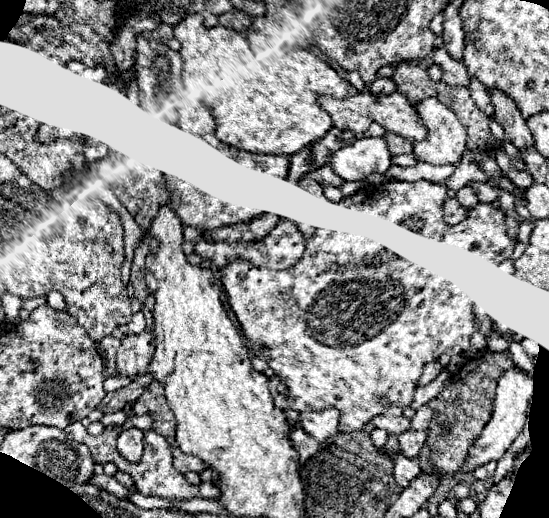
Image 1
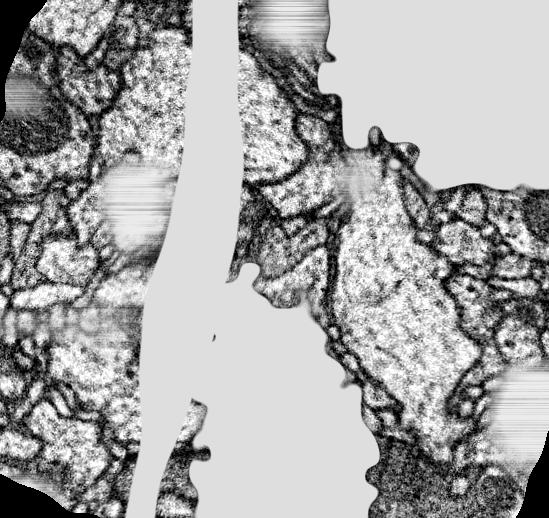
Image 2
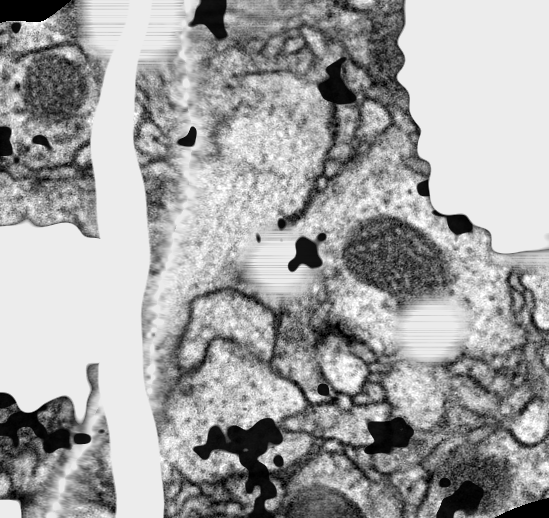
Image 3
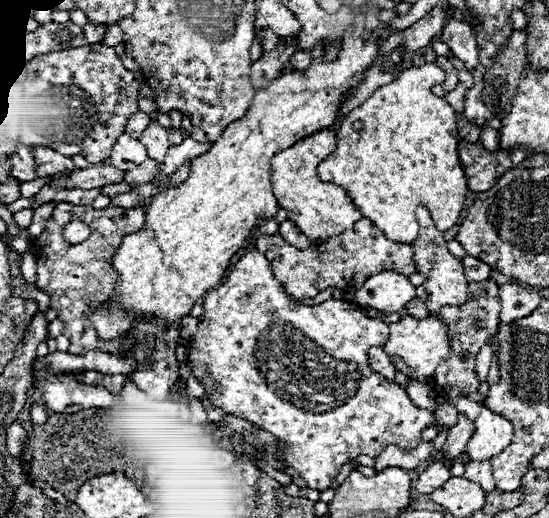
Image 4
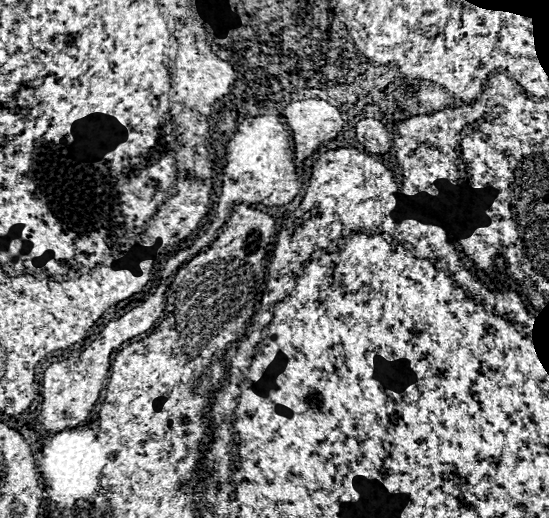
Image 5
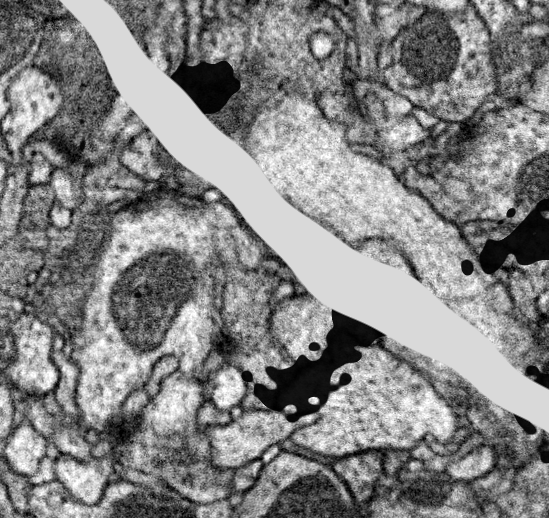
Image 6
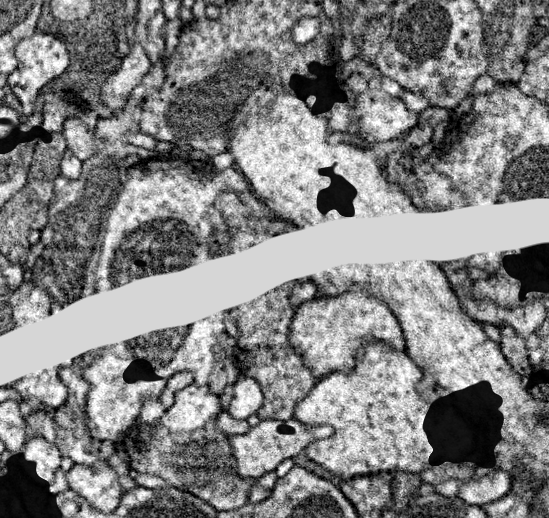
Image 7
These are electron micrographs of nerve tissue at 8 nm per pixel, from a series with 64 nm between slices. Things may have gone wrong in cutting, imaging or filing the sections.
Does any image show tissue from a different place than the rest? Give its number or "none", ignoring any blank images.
5

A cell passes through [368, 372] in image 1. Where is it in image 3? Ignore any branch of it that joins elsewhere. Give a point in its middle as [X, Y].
[397, 251]

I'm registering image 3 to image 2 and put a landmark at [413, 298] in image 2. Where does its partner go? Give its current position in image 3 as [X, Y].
[242, 153]

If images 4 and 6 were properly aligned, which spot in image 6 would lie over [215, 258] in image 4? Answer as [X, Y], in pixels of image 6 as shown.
[290, 185]

